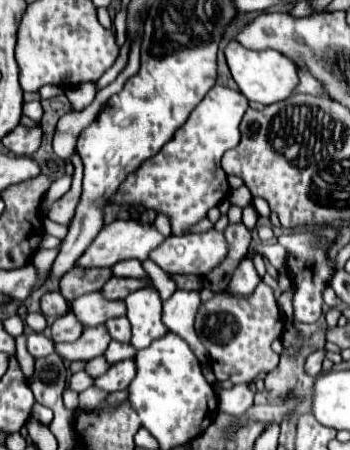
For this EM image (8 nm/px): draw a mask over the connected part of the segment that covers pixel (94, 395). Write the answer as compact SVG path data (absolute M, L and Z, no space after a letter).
M89 387L83 393L79 393L79 407L81 409L95 409L101 401L107 399L107 391L97 391L97 387Z

